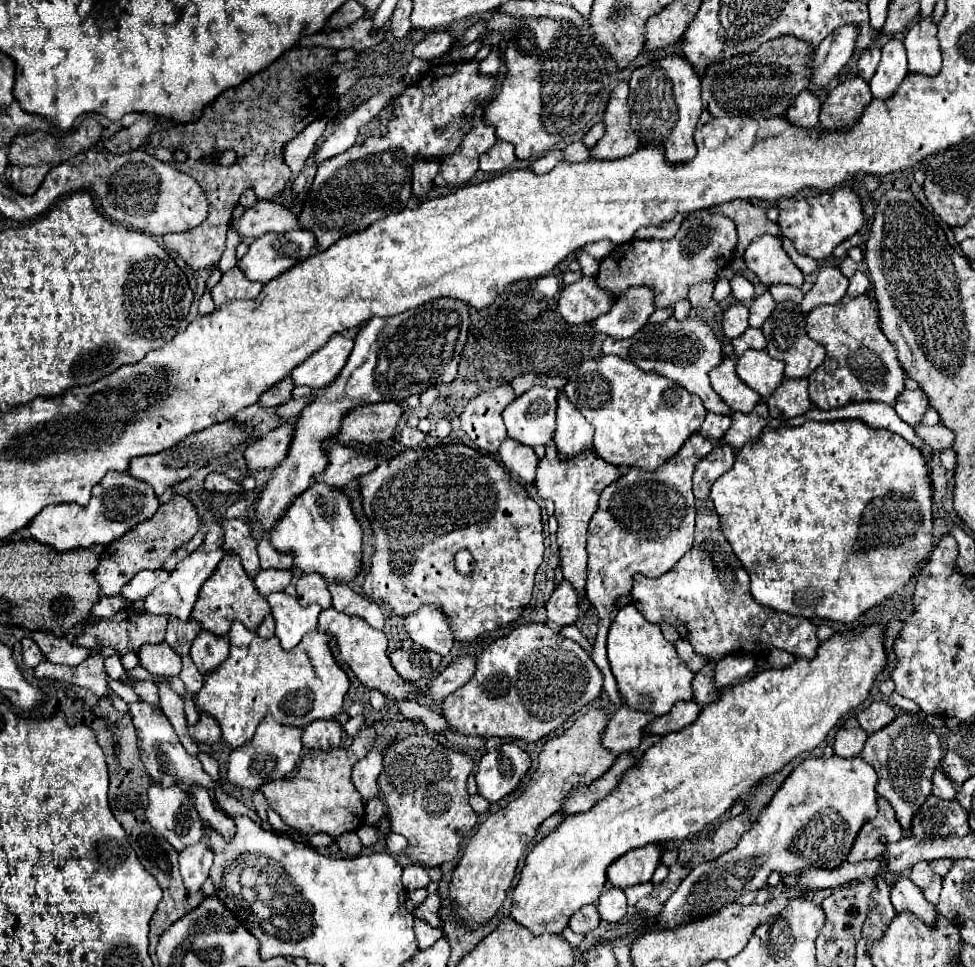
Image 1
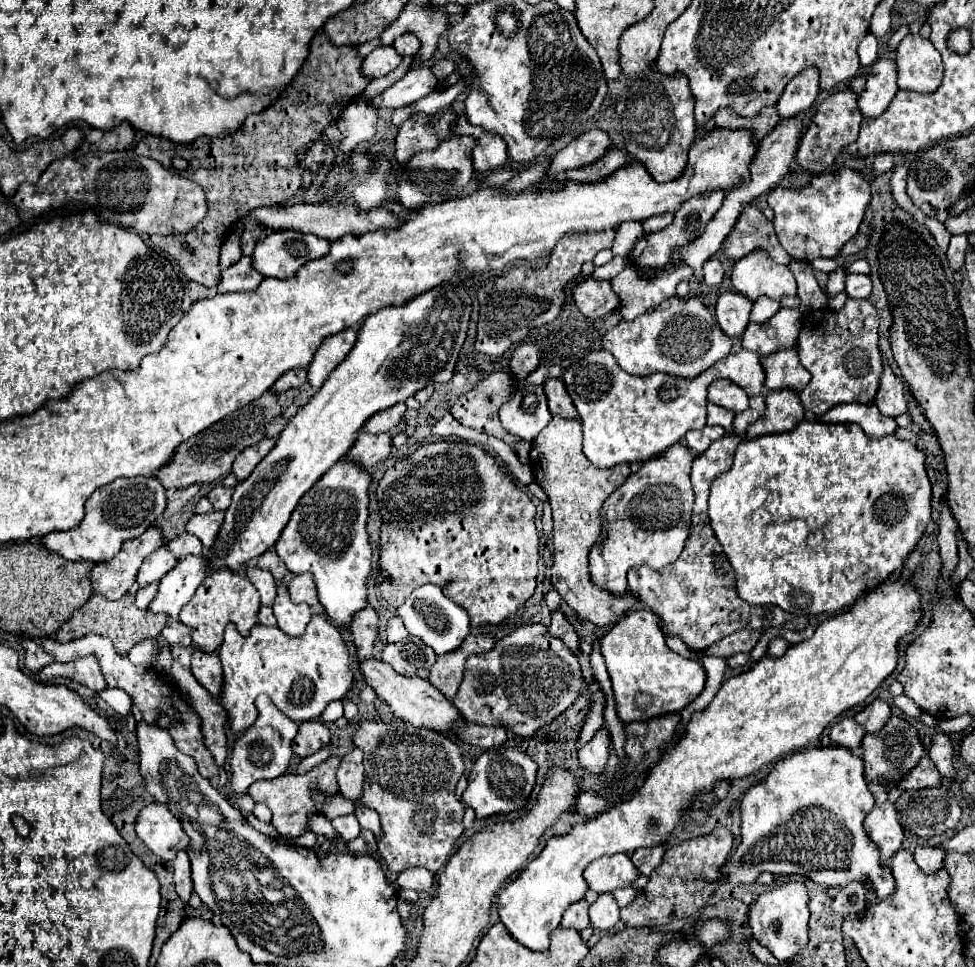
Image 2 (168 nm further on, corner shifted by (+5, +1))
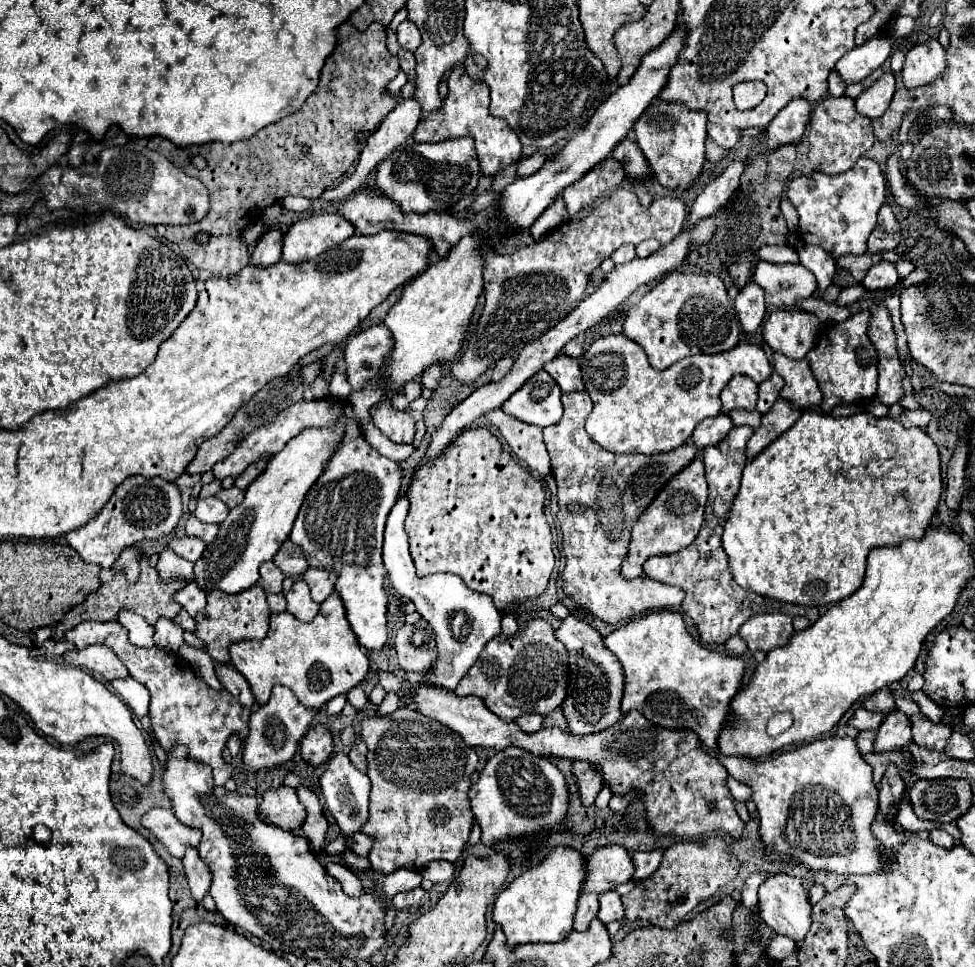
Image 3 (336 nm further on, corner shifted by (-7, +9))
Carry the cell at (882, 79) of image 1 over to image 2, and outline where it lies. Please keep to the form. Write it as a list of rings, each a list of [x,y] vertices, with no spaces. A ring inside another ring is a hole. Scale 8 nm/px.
[[[889,57],[877,59],[867,71],[865,91],[859,95],[859,109],[865,117],[879,117],[893,101],[897,87],[897,65]]]

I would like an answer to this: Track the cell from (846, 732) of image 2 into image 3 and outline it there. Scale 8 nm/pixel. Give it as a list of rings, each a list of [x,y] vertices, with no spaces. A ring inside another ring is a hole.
[[[861,707],[861,709],[857,709],[853,713],[853,717],[849,719],[849,725],[853,725],[859,731],[869,731],[869,729],[875,731],[881,725],[881,721],[883,721],[883,715],[873,713],[873,711],[867,711],[867,709]]]

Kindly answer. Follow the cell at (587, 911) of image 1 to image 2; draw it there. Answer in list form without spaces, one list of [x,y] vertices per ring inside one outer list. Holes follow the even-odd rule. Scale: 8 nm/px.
[[[585,899],[573,903],[565,913],[563,913],[563,921],[561,921],[561,927],[571,927],[571,929],[585,929],[589,927],[589,915],[587,915],[587,907],[589,903]]]

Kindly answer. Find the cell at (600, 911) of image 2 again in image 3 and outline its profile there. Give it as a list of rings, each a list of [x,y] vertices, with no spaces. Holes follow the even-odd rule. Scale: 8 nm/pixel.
[[[607,891],[603,895],[599,895],[599,913],[597,919],[603,923],[611,923],[611,921],[621,921],[625,915],[621,897],[617,891]]]

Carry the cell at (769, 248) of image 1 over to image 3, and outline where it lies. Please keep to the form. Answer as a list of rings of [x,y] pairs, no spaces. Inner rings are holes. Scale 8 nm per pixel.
[[[761,261],[753,273],[753,281],[765,289],[767,305],[783,311],[797,309],[797,301],[813,295],[817,289],[815,275],[801,263],[767,263]]]

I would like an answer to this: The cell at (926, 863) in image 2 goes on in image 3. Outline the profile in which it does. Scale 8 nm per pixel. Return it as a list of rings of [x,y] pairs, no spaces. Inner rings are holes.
[[[933,829],[933,831],[931,831],[931,841],[933,841],[935,845],[943,847],[943,849],[951,849],[951,847],[955,845],[953,837],[951,837],[945,829]]]

